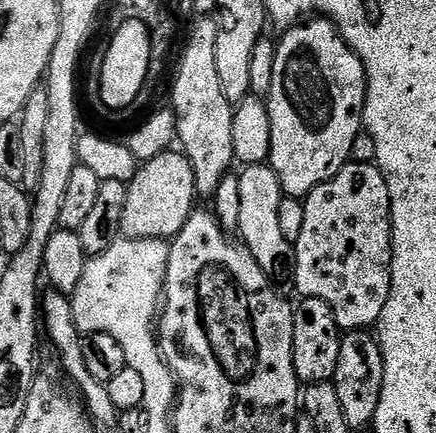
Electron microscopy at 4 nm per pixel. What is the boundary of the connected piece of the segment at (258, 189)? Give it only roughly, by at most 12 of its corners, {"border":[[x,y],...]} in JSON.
{"border":[[268,162],[237,175],[237,231],[259,269],[292,280],[279,177]]}

